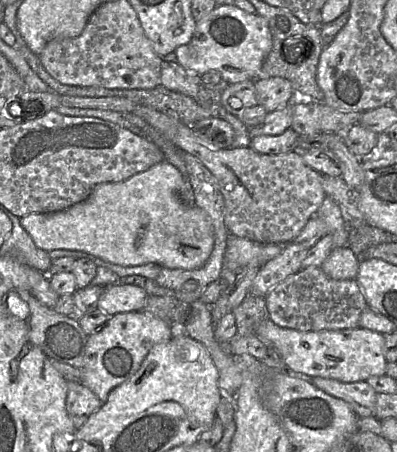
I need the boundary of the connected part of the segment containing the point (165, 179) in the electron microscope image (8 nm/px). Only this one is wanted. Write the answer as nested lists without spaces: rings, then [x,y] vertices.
[[[164,160],[146,171],[120,182],[97,184],[81,202],[55,212],[31,213],[20,218],[20,223],[35,245],[48,253],[56,249],[83,251],[121,266],[157,263],[162,267],[197,269],[209,259],[215,243],[212,220],[198,206],[187,206],[178,198],[178,191],[186,176]]]

